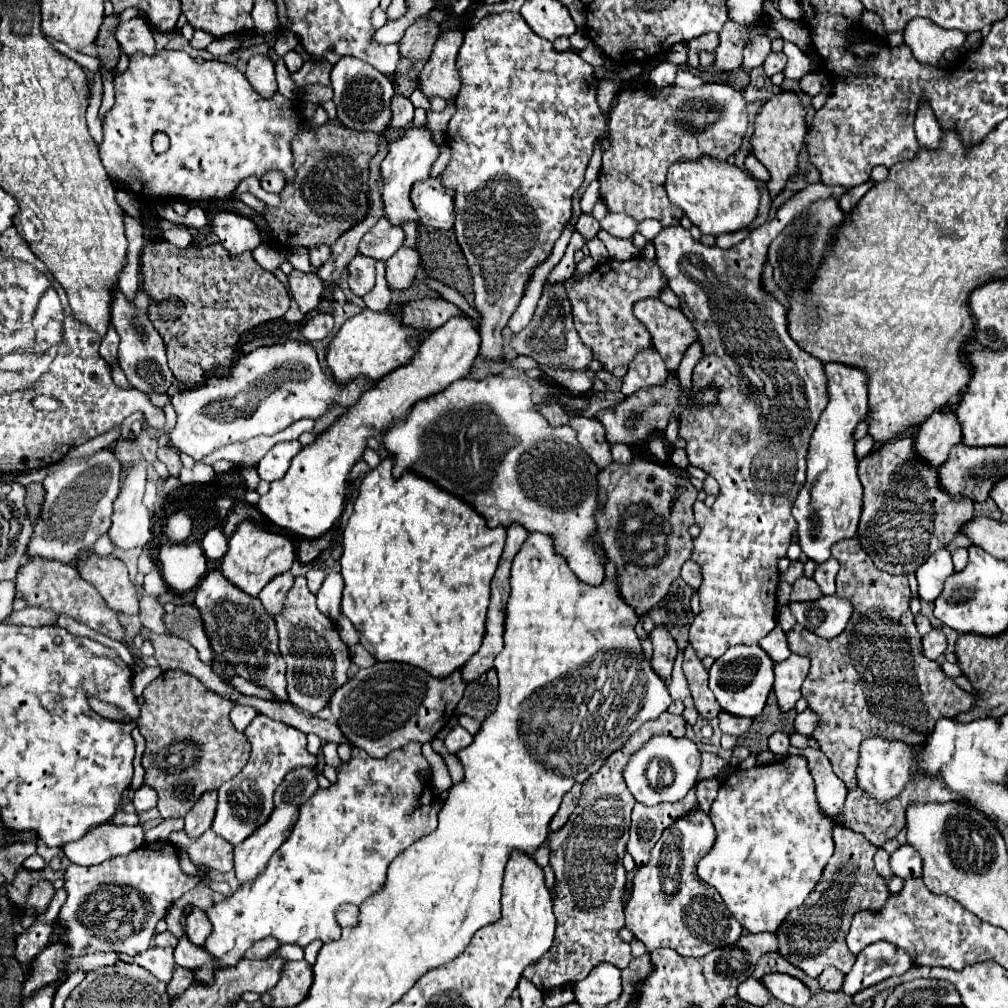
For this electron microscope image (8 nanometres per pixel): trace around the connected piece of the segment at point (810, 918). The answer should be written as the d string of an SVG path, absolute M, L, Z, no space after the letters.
M835 826L833 840L835 854L823 870L815 892L811 892L807 904L803 904L801 910L791 912L787 924L783 924L783 930L777 932L779 952L783 958L787 958L811 978L817 978L827 966L835 966L845 974L851 970L855 954L851 954L845 944L851 916L863 908L881 908L883 900L889 896L883 878L873 866L873 854L877 846L873 846L863 834L857 834L845 826Z

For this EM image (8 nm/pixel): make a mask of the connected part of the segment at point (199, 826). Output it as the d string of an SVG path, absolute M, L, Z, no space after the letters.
M217 790L203 792L201 798L195 802L195 806L185 816L185 832L191 838L197 838L205 830L209 830L213 824L215 808L217 808Z

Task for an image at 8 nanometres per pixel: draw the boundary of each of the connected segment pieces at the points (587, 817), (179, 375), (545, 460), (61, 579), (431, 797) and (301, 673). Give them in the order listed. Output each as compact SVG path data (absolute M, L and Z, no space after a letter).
M663 712L659 718L645 722L641 730L623 744L623 748L603 762L599 772L591 774L583 782L579 806L569 816L567 824L549 836L551 866L555 868L557 880L553 896L557 932L549 952L523 972L523 978L533 982L541 992L583 980L599 962L609 962L617 968L627 968L631 962L629 944L617 936L619 928L625 924L623 904L627 872L623 868L623 854L629 840L631 810L635 804L635 798L623 780L623 772L631 754L635 754L651 736L685 736L685 728L687 724L683 716L675 716L671 712Z
M157 240L145 244L139 262L143 278L141 286L149 294L149 320L167 344L171 372L187 388L205 384L211 374L227 372L233 364L233 356L239 352L241 334L263 322L281 318L289 310L291 300L287 288L275 278L273 272L263 270L251 252L247 252L247 256L231 256L219 242L203 248L189 244L179 250L165 240Z
M489 376L489 378L483 378L483 380L475 380L475 378L463 378L463 380L457 380L451 388L447 388L447 392L439 392L439 396L431 396L431 400L421 400L421 404L415 404L415 408L411 410L411 416L407 416L407 420L399 422L399 424L393 424L385 434L383 434L383 446L389 450L389 454L395 458L395 466L393 466L393 474L401 476L401 472L405 472L407 468L415 470L417 474L433 480L437 486L441 486L443 490L467 500L469 504L475 506L477 512L485 514L487 516L487 524L491 524L493 528L495 526L509 526L513 522L525 526L527 532L543 532L543 534L551 534L555 538L555 546L557 546L557 552L561 556L565 556L565 560L569 562L571 570L581 578L585 580L587 584L601 584L603 580L603 564L599 560L599 556L595 554L595 550L591 548L589 544L589 538L597 534L595 530L595 508L599 506L597 502L597 472L599 468L595 466L595 462L583 452L583 448L579 446L577 438L575 438L575 430L569 428L569 426L557 426L557 428L551 428L549 422L537 412L535 404L531 402L531 390L529 386L519 380L519 378L503 378L503 376Z
M33 556L25 566L19 568L15 584L17 584L17 592L25 598L27 606L35 606L35 608L71 616L77 622L93 628L95 632L109 636L111 640L125 642L125 628L119 622L119 612L115 612L107 606L107 602L99 596L95 586L85 582L73 564Z
M409 742L401 750L391 752L387 758L371 758L367 752L353 748L351 760L337 768L337 782L327 790L317 788L313 796L301 804L299 818L283 842L283 846L271 856L263 876L251 884L241 884L239 890L207 910L213 924L213 932L205 942L205 950L213 954L221 966L235 966L243 952L261 938L275 938L281 944L307 944L321 940L339 940L341 926L335 922L335 912L341 904L361 906L369 896L383 890L387 880L387 868L395 856L399 856L413 842L431 834L437 826L437 814L443 808L441 798L435 796L433 786L423 776L429 770L429 762L421 754L421 744Z
M297 576L291 592L287 594L283 612L275 616L279 632L279 650L287 662L287 694L289 700L303 712L317 714L327 706L331 692L343 686L347 680L347 668L351 666L349 648L339 638L339 632L327 616L323 616L315 604L315 594L307 588L305 576Z

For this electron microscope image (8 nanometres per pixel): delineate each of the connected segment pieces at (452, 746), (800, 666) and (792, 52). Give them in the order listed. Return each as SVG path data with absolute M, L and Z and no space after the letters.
M457 726L457 728L453 728L449 734L447 734L447 738L445 738L445 748L451 752L451 754L455 754L459 748L465 748L467 744L471 744L471 734L465 730L465 728L461 728L461 726Z
M791 654L787 660L775 664L775 684L781 710L791 710L801 698L801 684L809 672L809 658L801 654Z
M785 42L783 52L785 52L787 58L789 58L789 60L787 60L787 66L785 66L785 70L783 70L783 74L785 74L787 78L799 80L799 78L803 78L803 76L811 70L811 66L809 66L809 56L807 56L797 44Z

